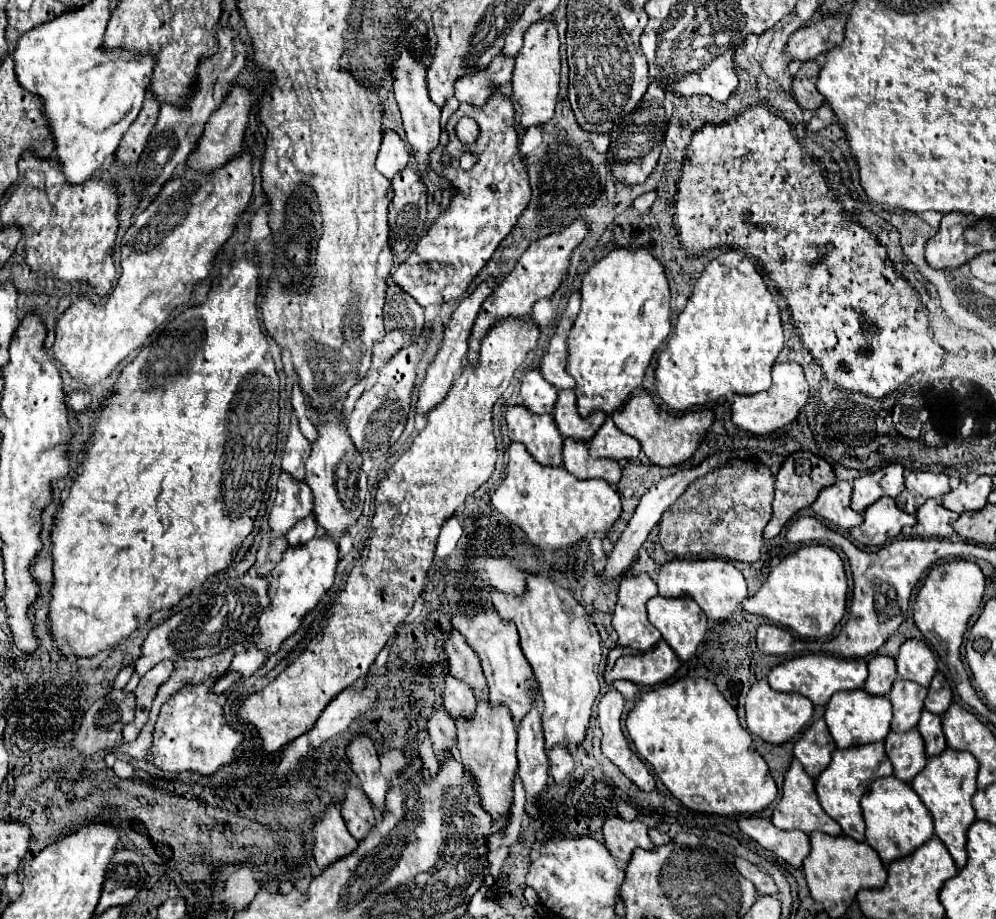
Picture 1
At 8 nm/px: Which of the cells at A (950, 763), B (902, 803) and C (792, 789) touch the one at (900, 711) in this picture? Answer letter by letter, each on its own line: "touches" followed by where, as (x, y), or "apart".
A: apart
B: apart
C: apart

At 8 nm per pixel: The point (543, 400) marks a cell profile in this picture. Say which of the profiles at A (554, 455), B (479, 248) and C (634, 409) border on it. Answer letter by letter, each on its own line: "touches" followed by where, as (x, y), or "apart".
A: touches (533, 412)
B: apart
C: apart

